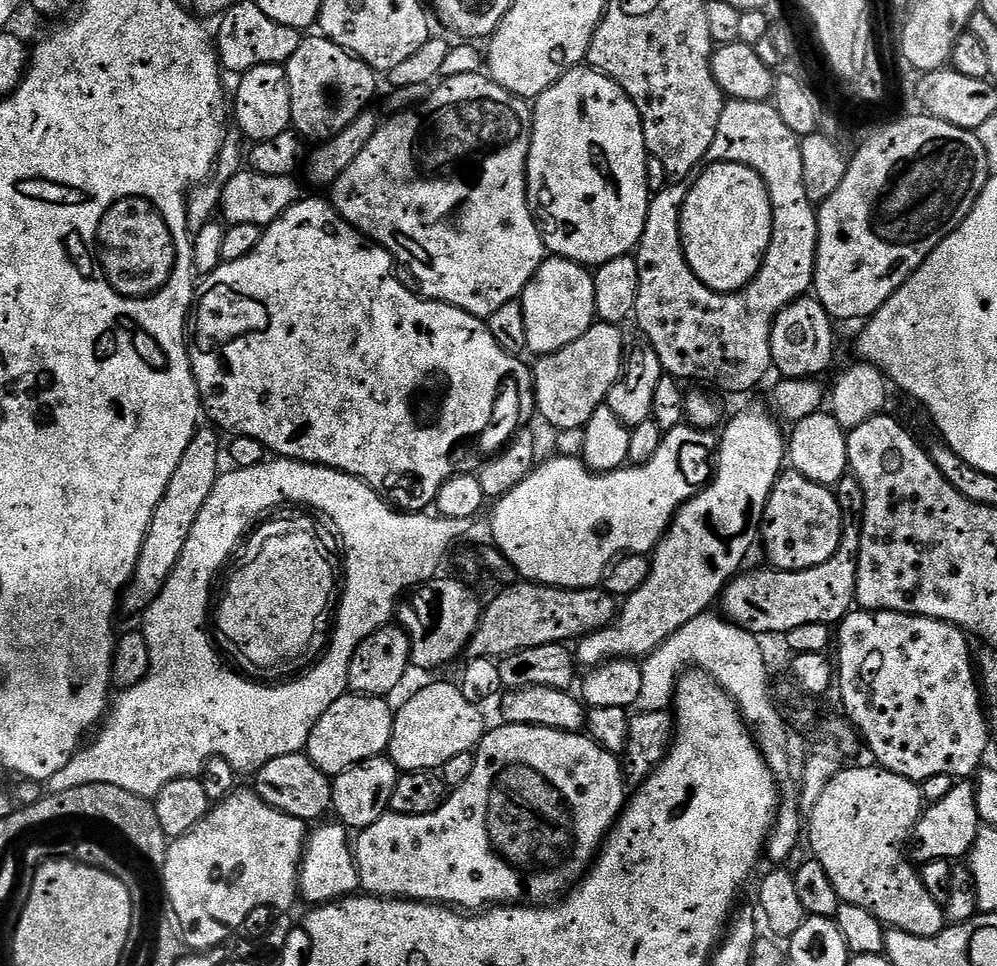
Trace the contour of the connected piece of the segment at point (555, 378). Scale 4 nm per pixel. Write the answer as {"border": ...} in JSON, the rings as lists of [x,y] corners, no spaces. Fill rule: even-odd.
{"border":[[[599,322],[593,323],[590,330],[586,330],[586,334],[582,334],[582,338],[578,338],[578,342],[570,342],[570,346],[562,346],[562,350],[558,350],[549,356],[539,357],[535,361],[534,367],[531,369],[532,374],[532,390],[536,394],[536,412],[541,416],[546,423],[552,427],[552,430],[559,430],[563,428],[583,428],[585,424],[590,422],[590,414],[594,414],[594,410],[598,410],[607,401],[610,390],[616,384],[616,379],[620,376],[626,359],[626,343],[624,344],[624,336],[619,327],[614,324],[601,324]]]}

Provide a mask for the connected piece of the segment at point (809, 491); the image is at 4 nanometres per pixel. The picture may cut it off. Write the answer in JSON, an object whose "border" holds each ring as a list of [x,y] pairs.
{"border":[[[791,470],[781,471],[766,502],[762,521],[762,548],[764,544],[773,569],[797,572],[810,566],[822,566],[826,558],[834,558],[843,529],[844,512],[829,485],[810,482],[810,478]]]}

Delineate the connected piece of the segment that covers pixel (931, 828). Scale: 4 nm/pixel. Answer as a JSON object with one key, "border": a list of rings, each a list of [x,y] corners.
{"border":[[[968,782],[953,783],[950,794],[938,802],[928,804],[920,814],[920,821],[914,826],[910,837],[910,859],[913,865],[935,860],[956,862],[967,857],[981,827],[975,787]]]}

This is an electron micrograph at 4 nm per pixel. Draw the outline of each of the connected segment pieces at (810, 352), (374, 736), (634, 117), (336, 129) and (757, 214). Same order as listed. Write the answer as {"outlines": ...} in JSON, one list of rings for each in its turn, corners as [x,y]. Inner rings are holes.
{"outlines":[[[[811,295],[801,296],[783,308],[776,315],[776,321],[772,327],[770,346],[772,347],[772,368],[780,371],[779,374],[786,380],[811,380],[823,377],[823,372],[832,364],[832,355],[836,352],[836,336],[832,333],[834,321],[828,311],[821,306],[820,301]]],[[[345,694],[342,698],[338,698],[338,702],[334,702],[334,706],[330,706],[330,710],[326,710],[326,714],[322,714],[322,718],[318,718],[318,726],[314,726],[314,730],[310,734],[306,749],[308,759],[312,760],[314,766],[318,766],[318,770],[325,772],[329,778],[335,778],[350,766],[354,766],[366,758],[385,755],[392,737],[392,717],[394,715],[393,705],[388,705],[388,702],[387,699],[378,696],[359,694]]],[[[581,66],[569,68],[567,72],[564,72],[562,78],[554,82],[554,86],[550,86],[541,96],[536,97],[531,109],[532,141],[528,155],[528,205],[532,211],[532,217],[536,219],[536,225],[540,227],[545,249],[552,256],[561,256],[585,266],[599,266],[610,262],[610,258],[622,258],[629,255],[640,243],[650,203],[650,193],[647,188],[647,160],[650,153],[644,141],[640,115],[632,99],[624,93],[622,86],[615,84],[610,77],[604,76],[591,66]]],[[[320,34],[313,40],[301,39],[298,50],[288,59],[286,71],[290,82],[292,128],[305,141],[323,142],[346,130],[376,96],[376,69]]],[[[716,160],[702,161],[698,175],[693,182],[686,182],[686,192],[676,210],[676,236],[678,250],[688,274],[714,296],[730,296],[738,288],[744,288],[742,282],[748,282],[750,274],[758,268],[762,254],[770,250],[770,238],[774,234],[772,207],[766,194],[764,184],[756,180],[756,176],[748,168],[724,166]]]]}

